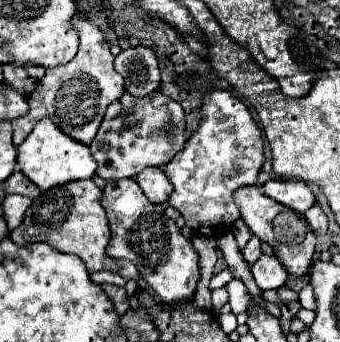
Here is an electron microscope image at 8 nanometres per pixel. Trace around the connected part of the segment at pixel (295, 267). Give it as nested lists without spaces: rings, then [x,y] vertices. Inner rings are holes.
[[[240,186],[236,190],[234,200],[236,200],[236,206],[240,208],[240,216],[246,222],[246,226],[252,230],[252,234],[256,234],[260,240],[268,242],[276,250],[276,258],[284,264],[284,268],[294,276],[306,274],[314,256],[316,236],[308,228],[308,222],[304,220],[304,216],[302,214],[298,216],[284,204],[278,204],[276,200],[264,196],[264,192],[260,192],[258,186]]]

